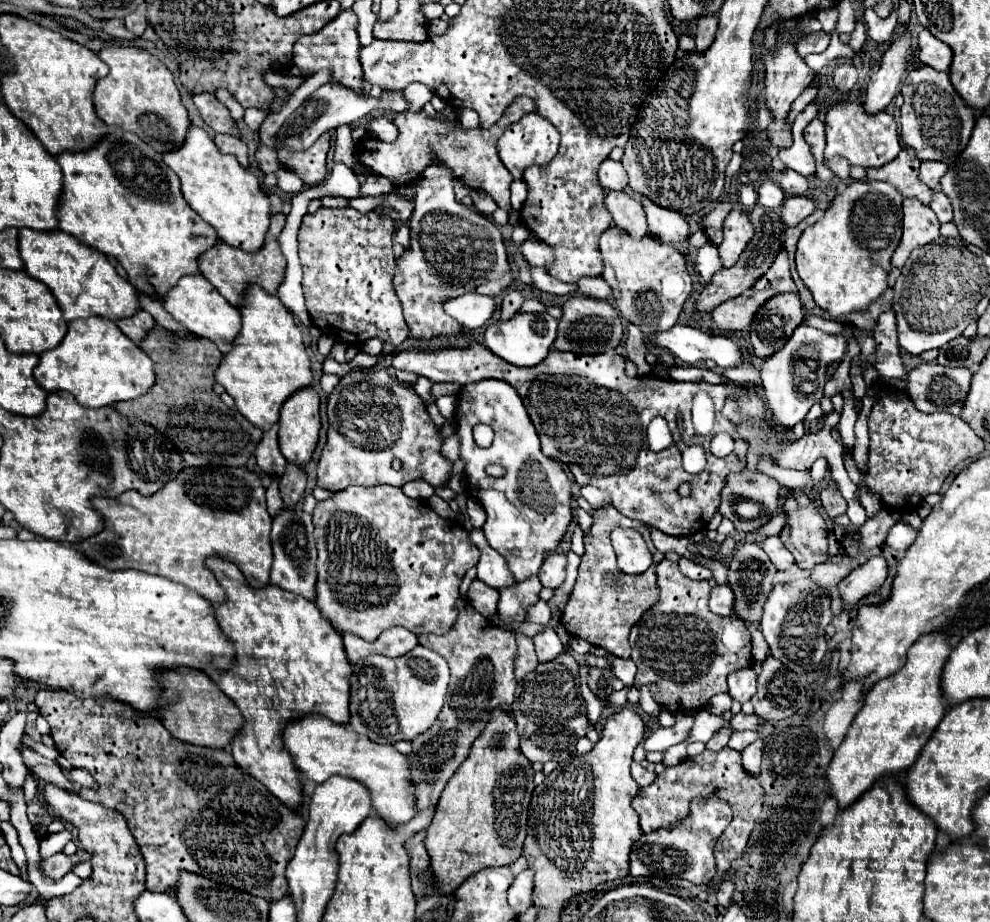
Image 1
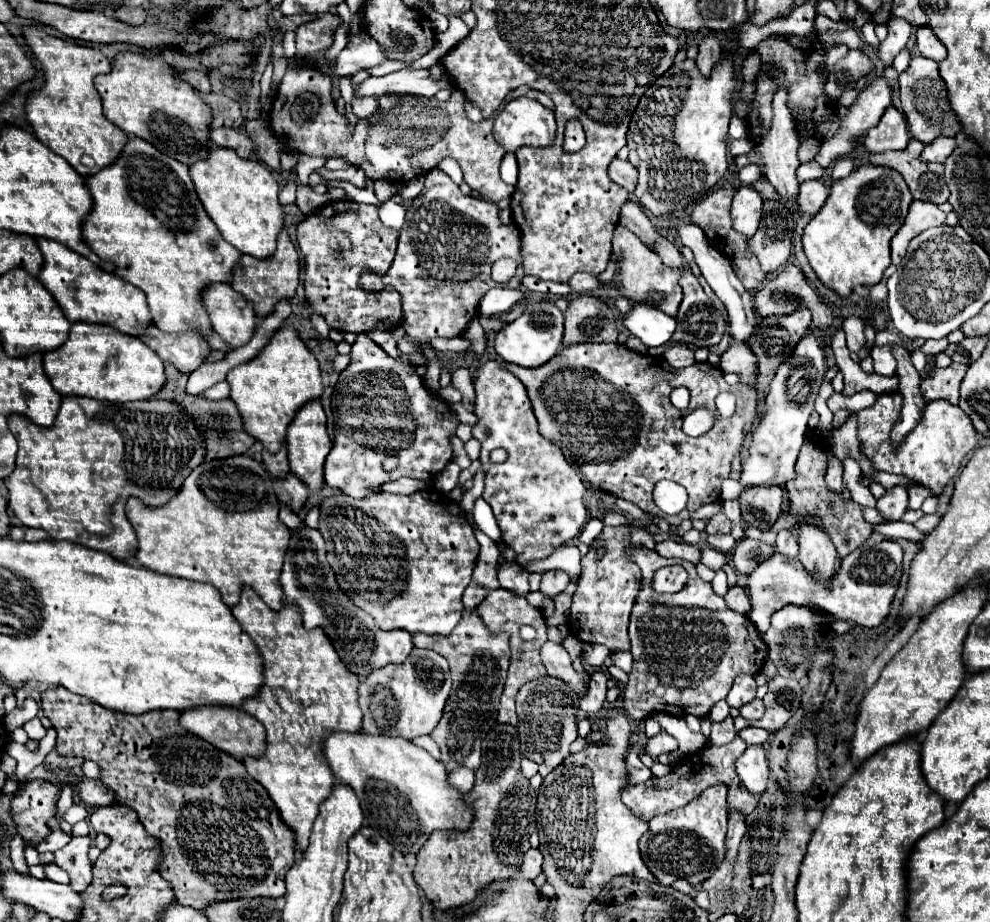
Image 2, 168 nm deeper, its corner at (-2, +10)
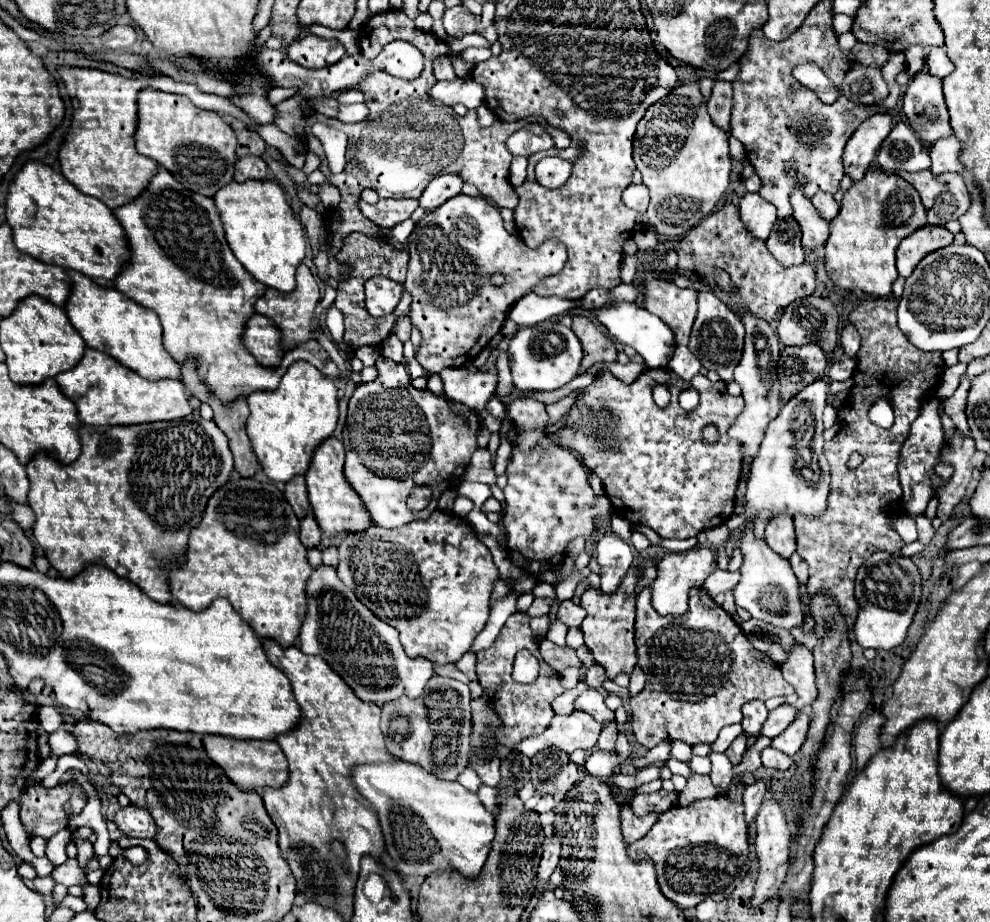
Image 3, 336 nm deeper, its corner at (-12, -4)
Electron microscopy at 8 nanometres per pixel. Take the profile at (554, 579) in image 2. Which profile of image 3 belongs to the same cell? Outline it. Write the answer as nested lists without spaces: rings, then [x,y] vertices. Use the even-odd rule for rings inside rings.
[[[564,600],[560,602],[560,608],[558,608],[558,620],[564,622],[568,628],[578,628],[582,624],[586,616],[586,610],[576,606],[572,600]]]

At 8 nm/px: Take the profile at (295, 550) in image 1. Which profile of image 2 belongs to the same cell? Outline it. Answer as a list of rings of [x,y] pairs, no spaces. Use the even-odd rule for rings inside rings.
[[[300,526],[292,530],[290,546],[286,550],[280,584],[288,602],[294,602],[302,610],[302,620],[306,628],[322,626],[330,636],[338,656],[356,676],[366,676],[370,670],[384,666],[386,662],[404,662],[406,654],[414,648],[412,634],[406,630],[380,630],[368,614],[362,614],[338,588],[334,582],[334,572],[326,562],[326,546],[324,538],[318,530],[310,526]]]

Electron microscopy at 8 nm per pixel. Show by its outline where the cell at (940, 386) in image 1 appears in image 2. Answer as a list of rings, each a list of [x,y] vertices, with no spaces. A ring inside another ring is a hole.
[[[950,364],[948,368],[932,368],[928,376],[920,382],[920,392],[926,402],[930,400],[948,400],[958,404],[958,388],[966,374],[966,364]]]

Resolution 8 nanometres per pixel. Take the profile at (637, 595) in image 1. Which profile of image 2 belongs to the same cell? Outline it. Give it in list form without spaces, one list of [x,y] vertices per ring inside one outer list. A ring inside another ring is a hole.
[[[630,524],[604,526],[602,534],[590,544],[590,552],[582,558],[582,574],[578,578],[578,588],[572,596],[572,608],[568,616],[568,628],[578,640],[600,642],[614,652],[630,650],[628,618],[642,586],[640,568],[630,564],[630,560],[626,560],[622,554],[622,548],[630,542],[650,549],[655,549],[656,546],[654,536],[646,532],[646,528],[630,526]],[[598,548],[604,550],[602,556],[598,556]]]

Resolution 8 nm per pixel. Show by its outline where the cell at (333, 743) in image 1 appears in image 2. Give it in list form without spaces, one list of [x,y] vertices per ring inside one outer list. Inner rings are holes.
[[[330,732],[324,736],[322,754],[332,768],[336,782],[350,784],[354,792],[358,792],[368,824],[376,828],[402,854],[418,852],[428,834],[434,830],[466,830],[472,822],[472,810],[466,806],[464,796],[448,786],[448,772],[442,762],[406,738],[374,736],[368,732]]]

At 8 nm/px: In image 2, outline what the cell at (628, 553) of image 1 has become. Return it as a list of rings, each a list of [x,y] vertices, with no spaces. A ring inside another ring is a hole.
[[[626,546],[624,554],[632,562],[636,562],[642,570],[642,590],[638,594],[638,600],[630,616],[630,640],[632,640],[634,668],[630,672],[630,682],[624,688],[624,710],[634,720],[648,718],[650,712],[654,710],[668,712],[674,716],[694,714],[702,718],[710,712],[710,708],[718,700],[726,698],[736,674],[758,674],[760,672],[768,656],[766,644],[762,636],[758,634],[756,626],[748,620],[748,616],[730,610],[724,598],[712,590],[712,584],[704,582],[696,574],[696,568],[692,562],[668,560],[668,558],[662,558],[656,550],[642,548],[642,546]],[[668,564],[682,564],[690,574],[690,580],[676,594],[658,594],[652,588],[652,576],[658,568],[668,566]]]

